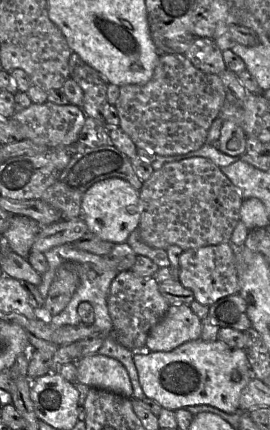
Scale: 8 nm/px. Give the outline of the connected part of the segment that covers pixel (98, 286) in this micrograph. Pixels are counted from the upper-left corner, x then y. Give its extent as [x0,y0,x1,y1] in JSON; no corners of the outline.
[38,244,118,335]

